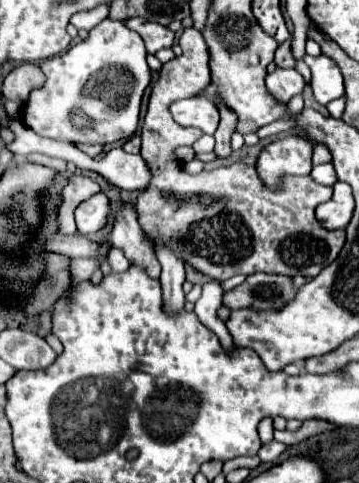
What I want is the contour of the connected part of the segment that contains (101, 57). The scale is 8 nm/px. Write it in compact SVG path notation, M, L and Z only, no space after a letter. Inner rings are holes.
M105 18L89 32L87 40L77 42L67 52L39 64L45 74L45 82L41 88L35 88L29 100L23 104L23 124L39 136L51 140L65 140L69 144L111 144L129 138L137 130L141 96L151 80L151 70L147 66L145 54L147 52L143 40L137 32L129 30L119 20ZM105 100L123 100L123 106L109 104Z

